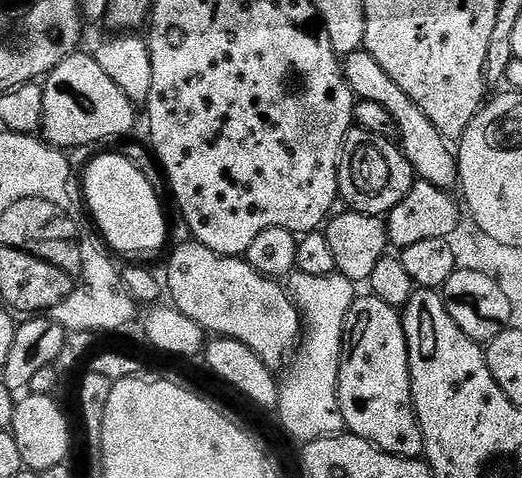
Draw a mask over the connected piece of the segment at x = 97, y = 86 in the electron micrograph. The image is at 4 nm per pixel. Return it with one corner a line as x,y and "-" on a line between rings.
75,53
66,56
53,71
49,72
42,86
44,89
42,135
53,147
71,149
91,143
103,145
107,139
116,139
119,135
130,134
132,126
136,123
137,104
132,103
130,97
126,97
126,93
122,93
122,89
118,89
118,85
110,81
110,77
106,77
106,72
102,70
102,65
98,65
95,54

